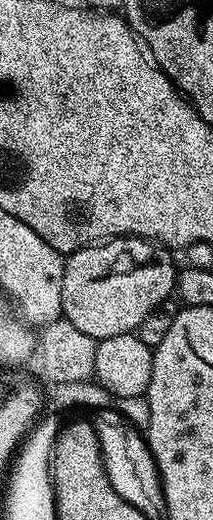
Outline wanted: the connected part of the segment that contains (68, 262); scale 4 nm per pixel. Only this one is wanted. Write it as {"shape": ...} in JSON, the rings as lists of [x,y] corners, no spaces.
{"shape":[[[114,237],[96,245],[87,245],[84,249],[76,249],[65,257],[61,304],[63,317],[96,342],[111,339],[111,335],[134,332],[139,323],[143,323],[143,319],[155,311],[155,307],[174,296],[179,265],[173,262],[173,257],[174,254],[164,245],[145,237]]]}

